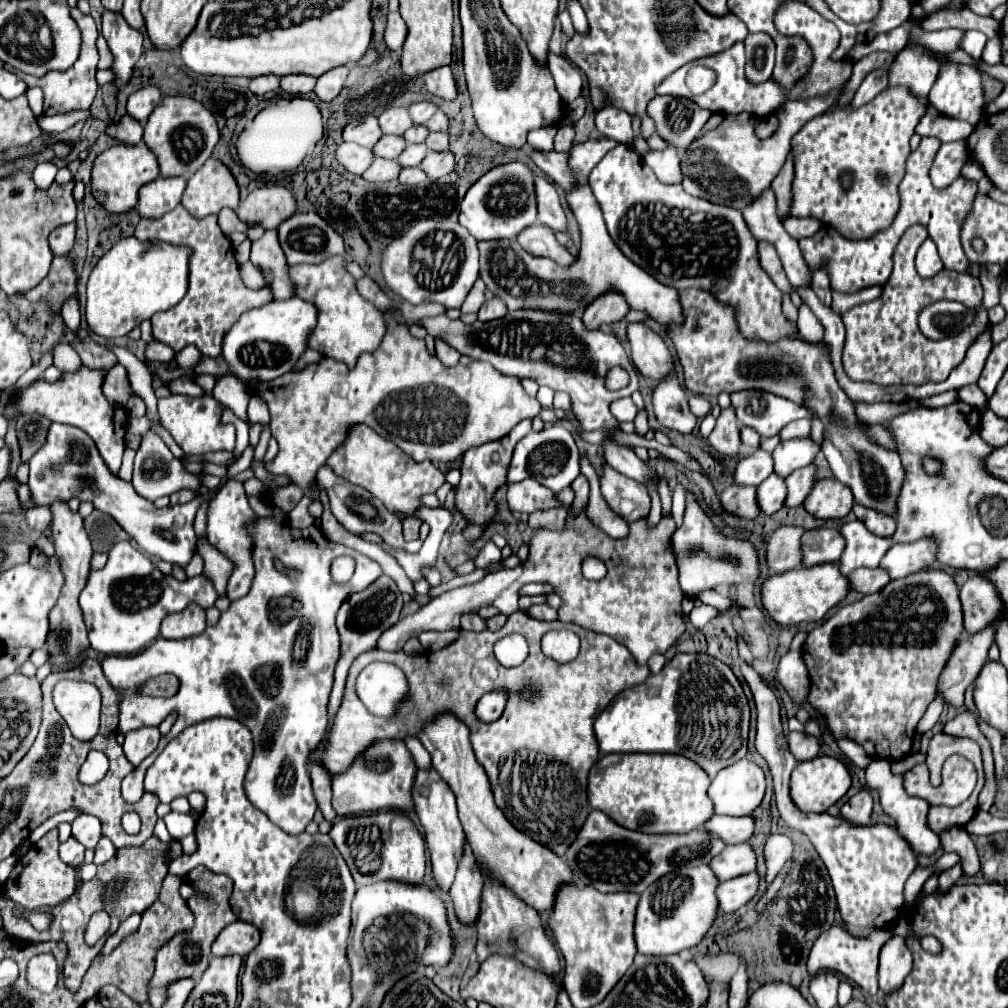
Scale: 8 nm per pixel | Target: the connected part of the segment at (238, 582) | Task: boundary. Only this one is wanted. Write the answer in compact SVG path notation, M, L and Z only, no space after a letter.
M227 480L225 486L209 500L209 508L207 508L207 542L211 546L215 546L223 556L227 556L235 568L233 574L229 578L227 584L227 598L239 600L243 598L249 588L251 588L251 580L253 580L253 560L251 560L251 538L247 538L245 532L245 524L251 522L251 518L255 518L255 512L251 510L249 502L247 502L247 494L243 490L243 484L239 480Z

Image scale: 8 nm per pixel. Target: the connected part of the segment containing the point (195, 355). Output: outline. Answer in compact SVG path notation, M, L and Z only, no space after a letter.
M185 346L181 352L177 352L175 354L175 360L177 360L177 364L179 364L179 368L189 368L189 370L193 370L197 364L199 364L199 360L203 358L203 354L199 352L199 348L195 348L195 346Z

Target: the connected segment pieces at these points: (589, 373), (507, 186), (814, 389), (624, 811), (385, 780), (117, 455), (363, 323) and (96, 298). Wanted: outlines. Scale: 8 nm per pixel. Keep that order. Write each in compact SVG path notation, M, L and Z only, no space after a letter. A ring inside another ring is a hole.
M521 308L507 316L491 322L475 322L465 326L461 320L449 320L447 316L425 318L419 324L427 328L431 336L443 336L455 350L467 354L469 358L489 362L495 370L519 378L533 378L549 388L563 390L571 396L571 412L583 430L619 430L619 422L609 412L609 404L617 398L631 396L639 388L637 372L633 364L613 334L599 330L587 330L585 322L571 314L559 310L541 308ZM621 366L629 372L629 384L621 390L609 390L605 386L607 372Z
M525 162L499 164L485 172L465 194L459 210L459 224L469 230L475 240L517 238L525 228L537 222L535 172Z
M699 288L679 292L683 322L667 328L675 344L679 362L685 374L685 386L693 394L719 396L721 392L763 390L789 398L805 406L825 422L821 452L825 454L833 476L853 490L855 502L881 510L893 516L897 492L903 482L903 466L899 454L875 444L855 414L855 404L839 388L825 342L805 342L799 334L795 338L781 338L777 342L747 340L737 324L737 310L719 302L713 294Z
M603 754L589 774L589 804L629 830L651 834L691 832L705 826L715 814L715 806L707 796L709 784L707 772L681 754Z
M385 742L379 746L371 746L367 754L359 756L359 760L351 766L351 770L333 776L333 808L339 818L347 814L367 814L379 810L401 810L413 814L413 782L415 782L417 766L409 748L401 742Z
M81 366L77 372L67 372L63 374L57 382L49 384L45 380L35 380L23 390L3 390L1 396L5 400L3 404L3 418L7 422L17 420L25 414L39 414L49 418L51 422L63 422L77 426L85 430L93 442L99 448L101 458L105 464L111 468L113 474L119 472L121 466L121 456L125 450L125 434L127 434L127 422L129 416L123 408L113 408L107 398L103 396L103 380L105 380L107 370L93 370L87 366Z
M331 256L321 264L289 266L289 280L295 286L295 296L315 304L317 308L317 324L309 332L307 348L321 352L327 358L345 362L351 368L361 352L371 352L379 346L385 334L383 314L359 296L355 278L347 272L343 256Z
M135 236L119 240L93 268L87 282L85 316L89 328L107 338L129 334L143 320L157 312L169 310L183 300L189 284L189 258L187 246L169 242L139 242Z

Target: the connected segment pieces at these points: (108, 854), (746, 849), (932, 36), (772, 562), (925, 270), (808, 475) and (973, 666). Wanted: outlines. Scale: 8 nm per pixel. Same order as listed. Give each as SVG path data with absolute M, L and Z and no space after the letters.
M103 836L103 838L99 840L99 846L95 848L95 860L93 860L93 862L99 866L99 864L111 860L111 858L115 856L115 852L117 852L117 848L113 846L113 842Z
M749 842L733 844L733 846L727 846L721 854L717 854L709 866L715 870L715 874L723 882L723 880L753 872L757 866L757 854Z
M915 24L911 28L911 40L919 42L939 54L947 54L947 52L955 52L961 48L961 40L963 40L965 32L963 30L939 30L939 32L925 32L921 28L921 24Z
M781 526L771 534L767 542L767 566L775 574L799 568L803 564L803 552L801 552L803 534L805 528L797 526Z
M929 238L921 244L921 248L917 252L915 268L917 268L917 274L923 276L923 278L931 278L931 276L935 276L935 274L939 274L943 270L943 262L941 262L941 258L937 254L937 248Z
M809 464L787 476L787 480L785 480L787 482L787 500L785 500L787 506L793 508L793 506L803 504L803 500L807 498L807 494L811 492L811 488L817 480L815 474L817 474L817 466Z
M987 626L977 634L965 636L957 648L953 650L945 670L941 672L941 680L937 690L945 696L947 704L955 708L963 706L965 688L977 678L981 668L987 662L987 652L995 644L995 626Z

